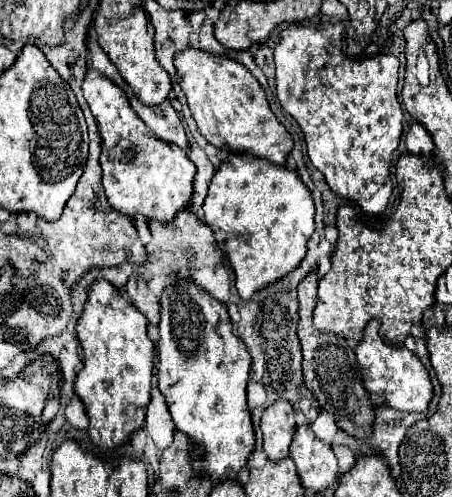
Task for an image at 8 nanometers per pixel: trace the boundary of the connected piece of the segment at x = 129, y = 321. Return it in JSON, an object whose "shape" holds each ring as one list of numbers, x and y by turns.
{"shape":[[100,278,88,288,82,316,76,324,76,336,84,352,82,370,76,376,74,390,86,406,90,418,88,434,102,450,112,450,128,442,130,434,142,428,146,406,150,402,154,344,146,334,146,318,122,296,108,280]]}

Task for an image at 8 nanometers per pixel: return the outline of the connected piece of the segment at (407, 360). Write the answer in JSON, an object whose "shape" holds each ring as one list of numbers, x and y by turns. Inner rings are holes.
{"shape":[[370,320,366,324,366,328,364,328,364,338,354,348,356,362,358,362,358,368,362,372,364,388,370,394,382,396,386,400,386,404,396,408,396,410,402,410,402,412,426,412,428,404,432,400,432,392,434,392,428,370,418,360,418,356,414,352,410,352,408,348,404,348,404,346,400,346,400,348,386,346,384,340,378,334,378,328,380,328,380,322]]}

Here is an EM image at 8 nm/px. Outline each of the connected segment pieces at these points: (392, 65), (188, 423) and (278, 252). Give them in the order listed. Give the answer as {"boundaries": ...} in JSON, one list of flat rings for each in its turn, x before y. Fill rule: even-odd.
{"boundaries":[[[290,24,288,28,284,28,280,32,280,40,274,48,274,62,276,62,276,96,282,104,284,110,288,110,288,114,294,116,294,120,300,124,306,144,308,144,308,156,312,160,312,164,324,174,328,186,342,198,350,198,354,202,358,202,362,206,364,212,368,214,380,214,384,212,390,194,392,194,392,182,390,182,390,162,392,162,392,152,398,148,400,136,402,136,402,108,396,96,396,84,398,84,398,58,394,54,378,54,374,58,366,58,366,60,353,60,342,49,342,32,344,25,337,24,320,24,320,26,298,26,298,24]],[[178,274,160,296,160,340,158,340,158,388,166,398,176,428,192,438,192,442,204,446,204,456,196,458,192,466,218,480,234,478,242,466,246,466,250,452,254,450,254,428,250,410,246,404,246,384,250,376,250,354,244,342,232,332,232,322,226,304,212,298,206,290,194,284,190,276]],[[232,152,214,172,210,190,204,200,204,214,208,226,218,238,218,246,226,252,230,266,236,274,236,288,240,298,250,298,256,290,262,290,270,282,286,276,306,256,306,242,314,232,314,202,310,190,302,184,296,172,286,166,276,166,264,158,252,154]]]}

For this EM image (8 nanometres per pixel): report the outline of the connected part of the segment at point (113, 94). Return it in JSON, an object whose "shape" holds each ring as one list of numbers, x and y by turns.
{"shape":[[98,70,86,72,82,92,98,122,102,138,102,186,110,206,130,218,144,214,146,220,158,218,160,222,170,222,170,218,192,198,192,182,196,176,194,162,190,162,182,148,154,138,150,128,134,114,126,94]]}

